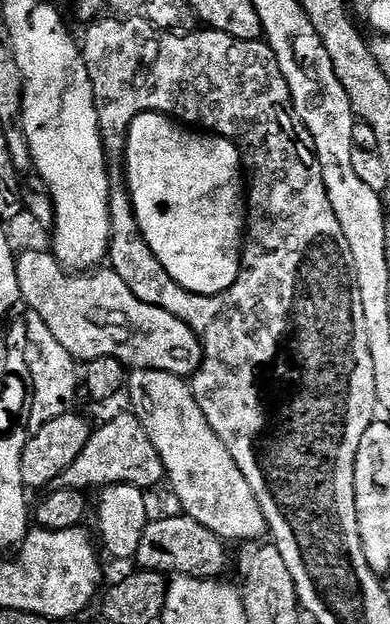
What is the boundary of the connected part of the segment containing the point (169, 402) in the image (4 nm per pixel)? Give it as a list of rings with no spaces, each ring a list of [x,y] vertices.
[[[132,370],[129,387],[135,402],[134,414],[145,425],[145,433],[149,433],[149,441],[153,441],[153,449],[161,457],[166,478],[169,483],[171,479],[171,487],[185,514],[225,541],[266,536],[269,528],[261,505],[237,461],[233,461],[221,437],[213,433],[188,380],[173,373]]]

